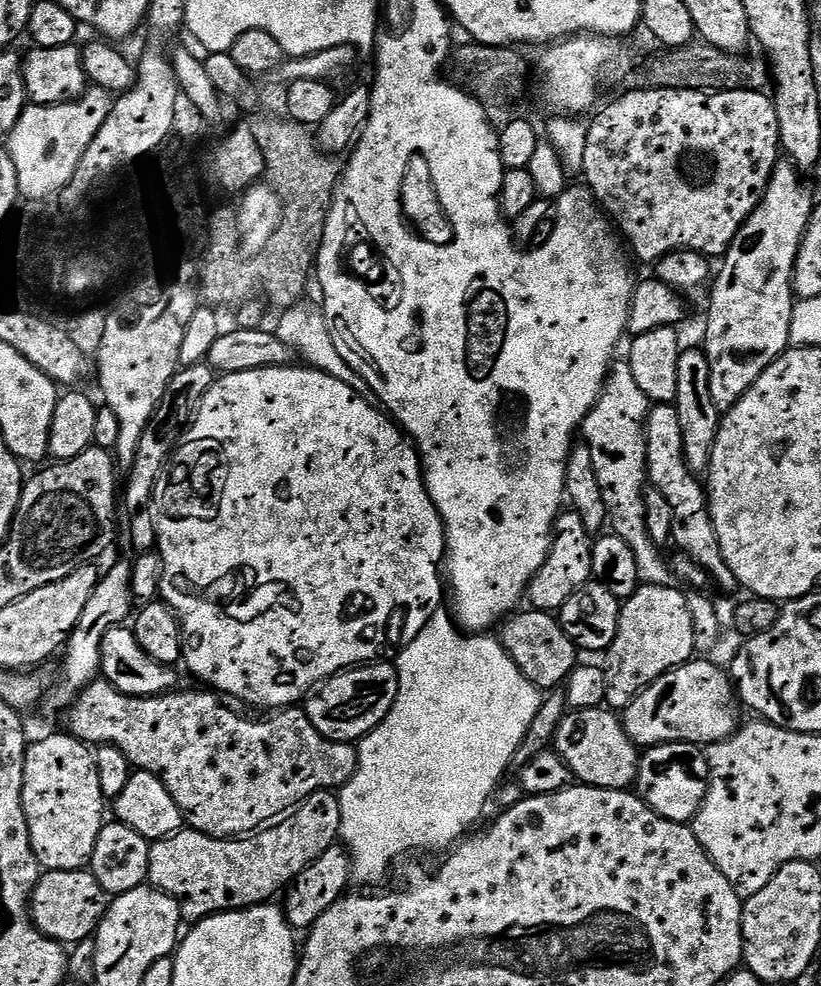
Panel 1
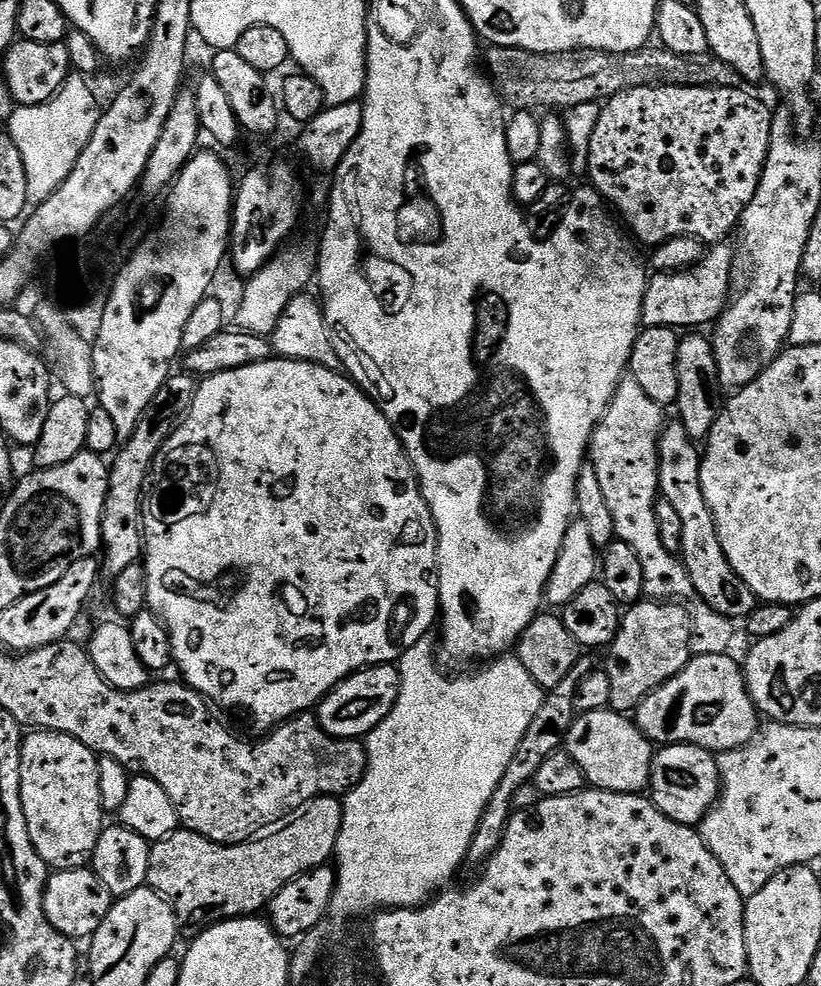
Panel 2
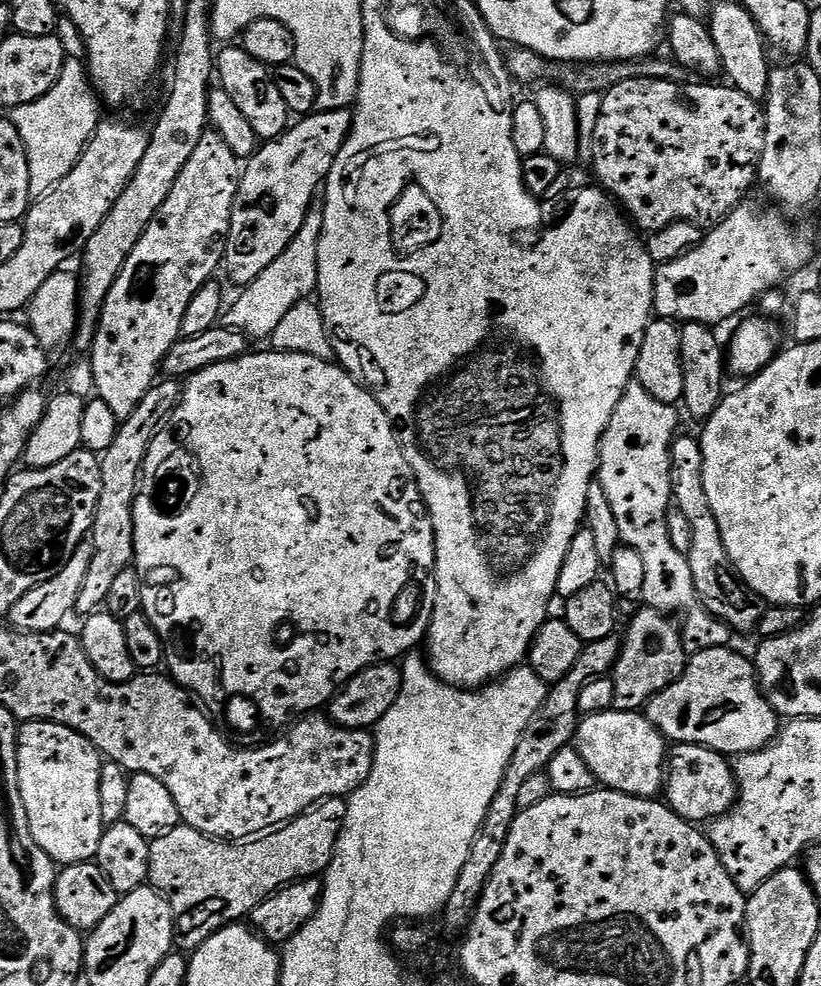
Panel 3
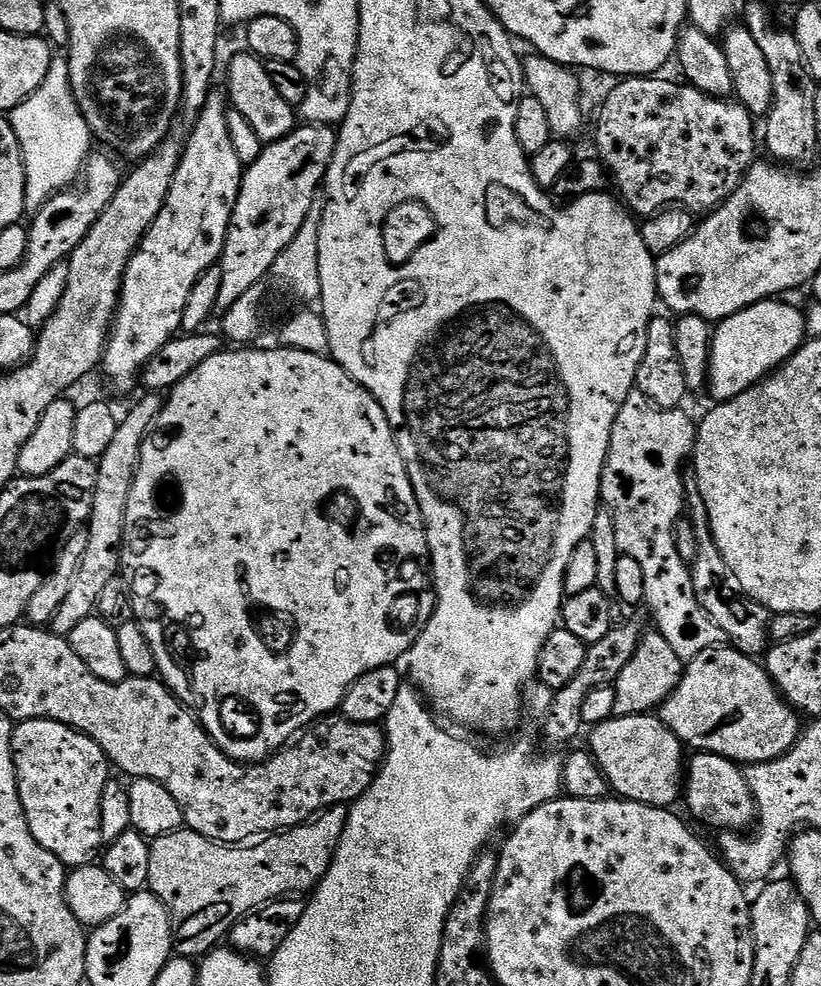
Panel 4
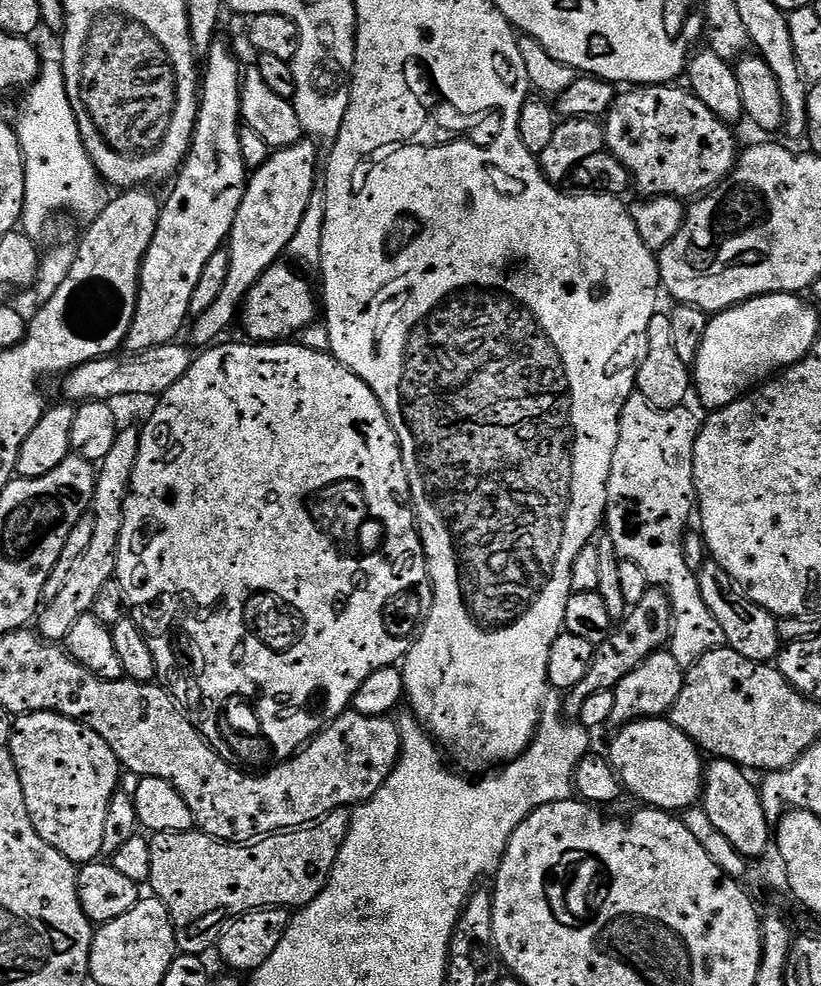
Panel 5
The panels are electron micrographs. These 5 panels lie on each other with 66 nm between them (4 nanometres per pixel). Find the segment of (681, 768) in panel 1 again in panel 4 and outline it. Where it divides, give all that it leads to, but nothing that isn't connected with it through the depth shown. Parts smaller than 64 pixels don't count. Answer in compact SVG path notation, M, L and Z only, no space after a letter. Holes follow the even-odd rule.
M696 752L693 757L686 764L686 787L682 792L683 799L688 799L689 810L701 816L712 828L738 833L751 829L758 813L745 769L736 761L713 752Z

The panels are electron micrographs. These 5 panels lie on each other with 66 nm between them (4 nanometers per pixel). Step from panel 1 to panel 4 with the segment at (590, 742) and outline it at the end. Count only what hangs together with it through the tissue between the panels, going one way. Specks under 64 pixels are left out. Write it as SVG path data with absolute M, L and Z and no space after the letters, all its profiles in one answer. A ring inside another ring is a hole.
M659 715L613 716L595 725L591 732L591 754L617 797L667 809L681 799L686 784L686 748Z

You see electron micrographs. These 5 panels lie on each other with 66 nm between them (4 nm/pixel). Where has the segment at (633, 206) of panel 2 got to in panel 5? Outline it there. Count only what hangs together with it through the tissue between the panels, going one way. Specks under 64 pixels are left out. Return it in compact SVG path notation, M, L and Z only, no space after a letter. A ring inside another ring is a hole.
M653 84L648 87L632 86L627 90L621 91L615 97L610 109L606 113L606 119L603 121L604 126L604 142L607 151L618 160L618 162L628 168L631 176L631 183L634 185L635 191L640 192L641 197L650 196L678 196L681 198L699 198L712 191L713 188L724 183L724 179L732 173L732 167L736 165L738 159L738 147L736 148L736 136L731 132L729 125L725 121L719 120L712 113L710 106L706 106L698 97L696 97L687 87L669 86L666 84Z

